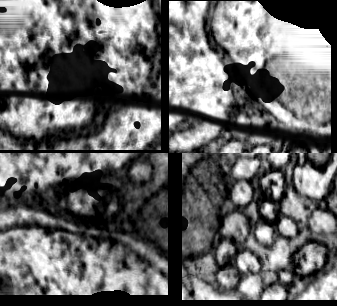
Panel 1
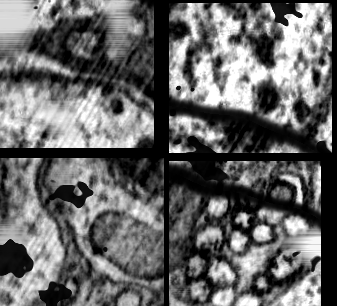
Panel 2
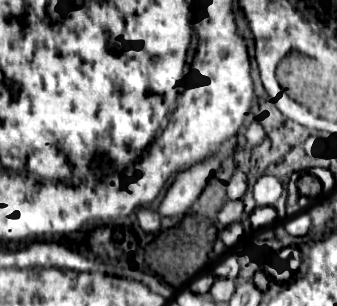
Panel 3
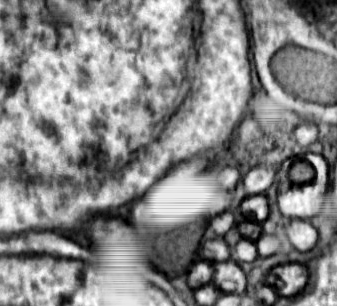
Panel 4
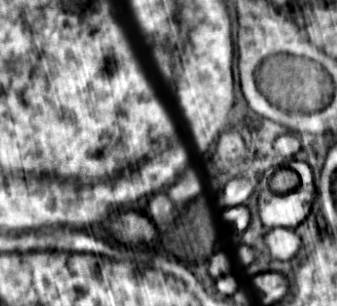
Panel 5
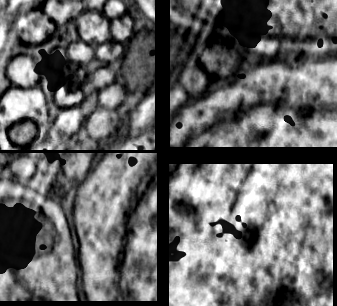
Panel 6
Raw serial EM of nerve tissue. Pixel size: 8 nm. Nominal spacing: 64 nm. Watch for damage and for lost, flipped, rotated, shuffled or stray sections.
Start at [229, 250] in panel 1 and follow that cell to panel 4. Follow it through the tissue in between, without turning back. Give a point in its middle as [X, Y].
[201, 274]

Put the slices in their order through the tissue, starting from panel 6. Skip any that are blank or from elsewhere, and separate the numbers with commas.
6, 5, 4, 3, 2, 1

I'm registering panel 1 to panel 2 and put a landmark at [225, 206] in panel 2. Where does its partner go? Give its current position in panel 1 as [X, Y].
[247, 196]

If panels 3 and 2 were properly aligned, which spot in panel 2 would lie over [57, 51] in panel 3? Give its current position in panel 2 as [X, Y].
[211, 60]

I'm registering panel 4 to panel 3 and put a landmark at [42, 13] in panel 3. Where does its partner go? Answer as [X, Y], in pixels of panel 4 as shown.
[39, 7]

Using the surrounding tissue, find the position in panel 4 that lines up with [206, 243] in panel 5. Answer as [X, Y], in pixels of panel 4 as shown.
[185, 254]

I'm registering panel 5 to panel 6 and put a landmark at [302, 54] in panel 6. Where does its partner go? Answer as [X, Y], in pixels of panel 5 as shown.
[46, 236]

